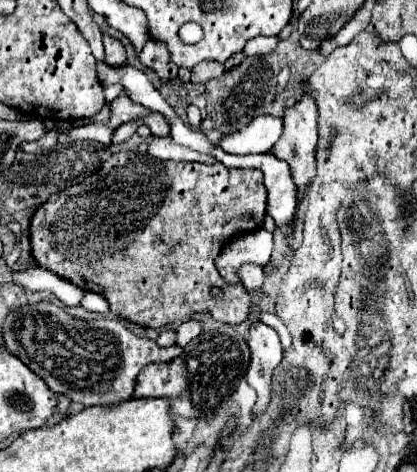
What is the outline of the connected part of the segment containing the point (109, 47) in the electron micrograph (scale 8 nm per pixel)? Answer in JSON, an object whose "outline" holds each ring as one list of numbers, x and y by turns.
{"outline":[[102,35,104,37,104,47,106,47,106,61,110,65,120,65,126,61,126,51,124,51,124,45,110,37,110,35]]}

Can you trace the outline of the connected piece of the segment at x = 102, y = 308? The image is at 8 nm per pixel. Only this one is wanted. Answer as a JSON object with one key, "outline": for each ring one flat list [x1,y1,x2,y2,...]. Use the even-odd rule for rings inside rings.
{"outline":[[86,293,82,299,82,307,88,311,96,311,96,313,108,313,108,301,98,295,98,293]]}

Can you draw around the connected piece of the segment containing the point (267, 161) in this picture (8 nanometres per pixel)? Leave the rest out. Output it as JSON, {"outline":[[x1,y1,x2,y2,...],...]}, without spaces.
{"outline":[[214,147,210,151,210,155,214,155,220,163,224,163,226,167,238,167,238,169,260,169,264,173,264,185,268,189,268,205,266,211,268,215,274,217,276,227,282,231,288,247,294,245,296,239,296,229,294,229,294,219,296,219,296,211,298,211,298,187,292,179,292,171,288,167,288,163,284,163,282,159,276,159,272,153,254,153,254,155,228,155,226,151,222,151,220,147]]}

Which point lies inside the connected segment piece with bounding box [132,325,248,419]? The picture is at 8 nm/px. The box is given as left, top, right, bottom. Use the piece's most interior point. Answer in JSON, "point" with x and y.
{"point":[200,381]}

